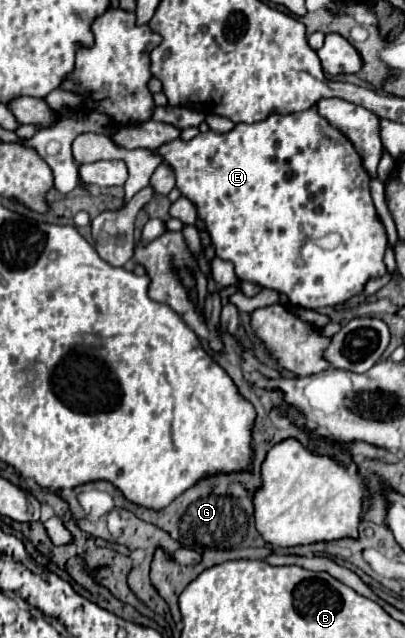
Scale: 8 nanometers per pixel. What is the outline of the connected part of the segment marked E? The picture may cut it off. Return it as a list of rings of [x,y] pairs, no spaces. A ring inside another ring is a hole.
[[[310,107],[302,113],[290,113],[290,115],[270,115],[264,121],[258,123],[238,123],[230,133],[218,135],[214,131],[206,131],[206,133],[198,133],[192,141],[184,143],[180,139],[162,145],[160,149],[156,149],[160,155],[164,155],[164,163],[170,165],[176,173],[176,181],[178,181],[178,189],[182,195],[186,195],[198,211],[198,217],[202,221],[206,221],[208,233],[212,233],[212,243],[216,247],[216,255],[220,259],[228,259],[234,269],[236,275],[240,279],[246,279],[250,283],[258,283],[266,289],[276,289],[278,293],[288,295],[288,299],[304,309],[320,309],[320,307],[330,307],[336,303],[344,303],[346,299],[358,295],[366,281],[370,277],[380,277],[386,273],[386,265],[384,265],[384,251],[386,251],[386,231],[384,225],[380,223],[380,217],[374,209],[372,197],[370,197],[370,177],[362,167],[362,159],[360,155],[354,151],[354,145],[338,131],[334,129],[324,117],[318,115],[316,107]]]

